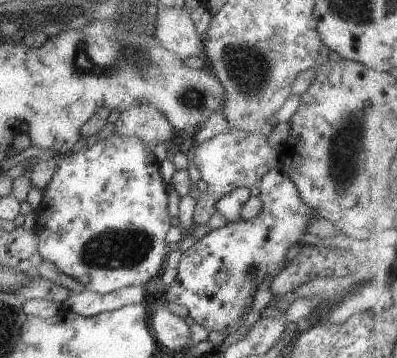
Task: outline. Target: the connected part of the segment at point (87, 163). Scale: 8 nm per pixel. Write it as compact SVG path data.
M113 134L105 141L97 141L92 147L87 145L78 153L70 155L63 154L65 158L60 161L58 168L53 174L51 181L46 185L42 200L35 209L35 233L38 236L38 250L43 260L54 263L60 271L69 275L73 279L82 283L85 289L97 292L98 294L108 294L127 286L143 286L151 277L155 277L165 261L165 253L170 250L166 243L166 233L171 225L171 217L167 209L168 192L166 184L162 181L159 173L160 162L156 158L154 151L151 151L138 137L119 136Z

